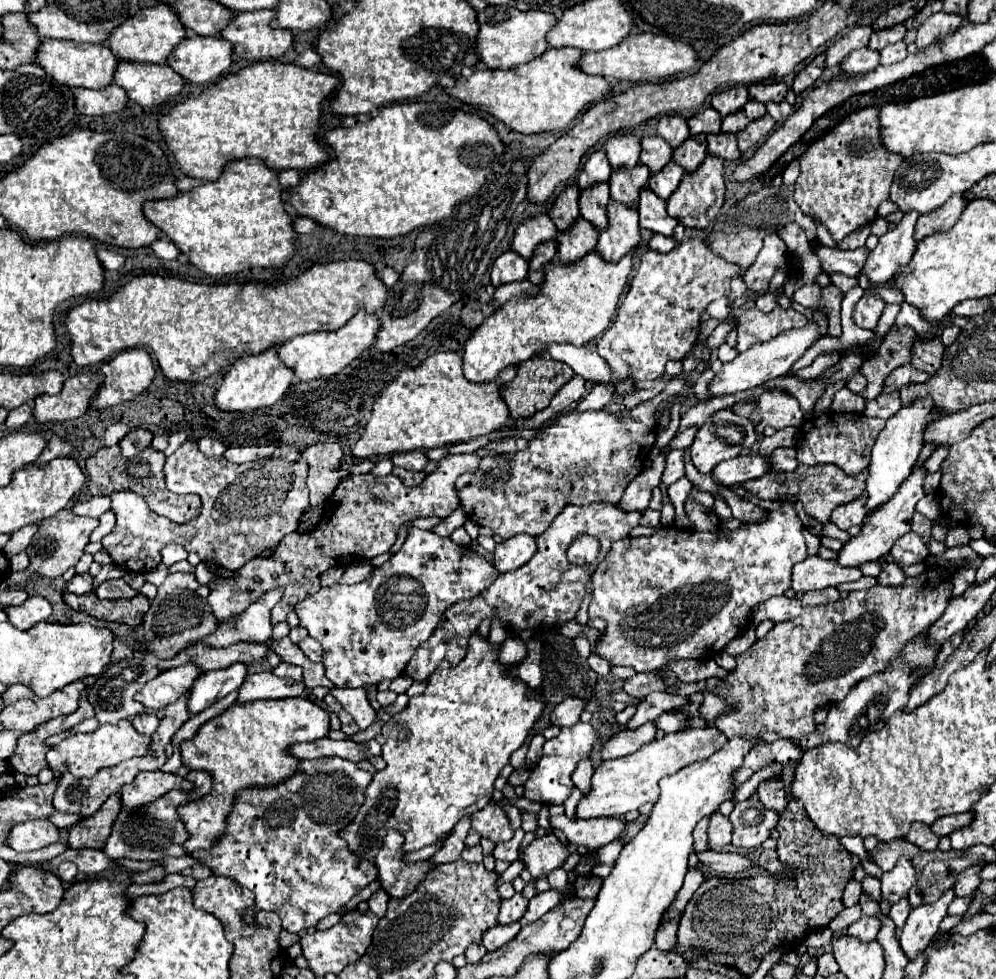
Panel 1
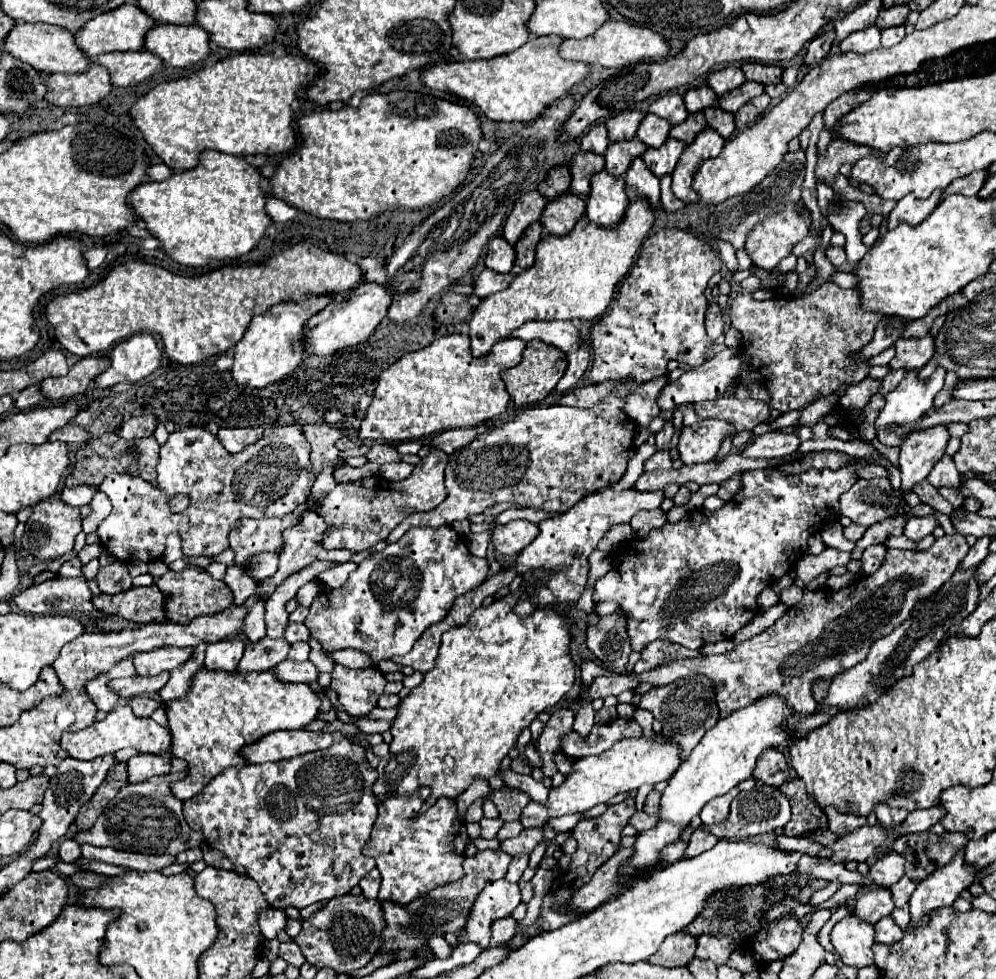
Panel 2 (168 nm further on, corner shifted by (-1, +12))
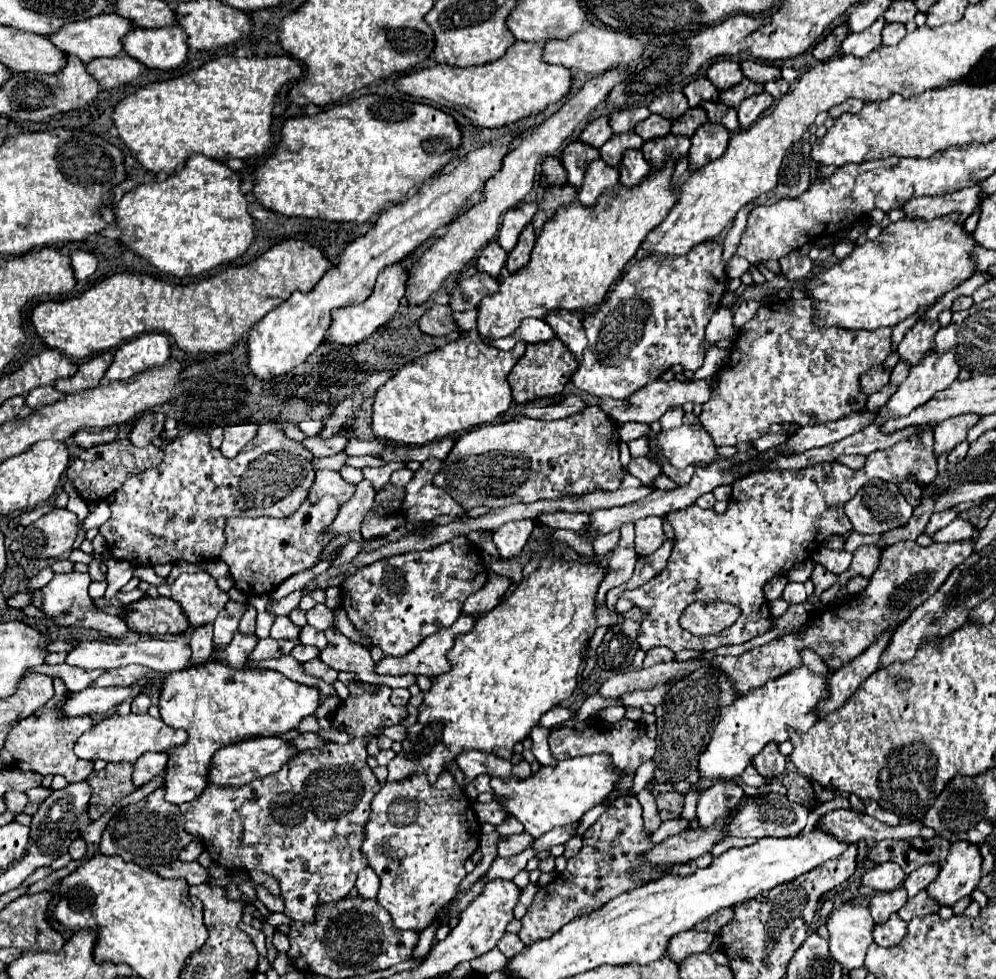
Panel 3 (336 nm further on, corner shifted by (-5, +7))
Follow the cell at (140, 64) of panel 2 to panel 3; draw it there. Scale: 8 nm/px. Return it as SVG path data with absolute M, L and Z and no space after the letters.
M124 55L112 59L94 59L88 63L88 69L102 87L114 89L124 87L136 77L140 77L146 71L146 65L142 65L138 59L130 55Z

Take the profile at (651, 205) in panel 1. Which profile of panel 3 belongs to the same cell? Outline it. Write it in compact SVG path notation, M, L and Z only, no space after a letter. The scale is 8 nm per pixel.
M630 149L630 153L626 153L626 157L622 159L620 165L620 183L628 189L640 185L648 175L650 175L652 167L646 163L646 159L642 157L640 151Z

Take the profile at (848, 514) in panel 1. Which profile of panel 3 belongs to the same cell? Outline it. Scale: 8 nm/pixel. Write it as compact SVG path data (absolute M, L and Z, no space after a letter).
M868 481L846 505L844 511L854 527L854 531L864 533L864 535L872 535L872 533L886 533L892 531L896 527L906 525L906 521L912 517L912 507L906 503L906 499L902 497L902 493L898 491L898 487L894 483L886 483L886 481Z

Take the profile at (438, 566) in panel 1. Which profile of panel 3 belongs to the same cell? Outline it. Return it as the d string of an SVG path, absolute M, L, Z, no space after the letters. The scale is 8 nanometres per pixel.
M458 537L458 545L456 541L448 541L426 551L410 551L386 557L384 561L376 561L368 567L358 569L342 581L342 609L348 613L354 629L370 639L370 645L380 647L384 655L400 657L416 649L422 639L436 633L440 627L452 625L462 613L466 597L478 591L486 583L486 579L488 571L480 563L476 547L466 537Z

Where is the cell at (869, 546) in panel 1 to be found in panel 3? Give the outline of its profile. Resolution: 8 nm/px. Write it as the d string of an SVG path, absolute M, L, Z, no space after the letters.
M966 413L962 417L950 417L934 427L934 457L940 457L944 453L950 453L958 443L966 439L968 429L978 421L980 417L974 413Z

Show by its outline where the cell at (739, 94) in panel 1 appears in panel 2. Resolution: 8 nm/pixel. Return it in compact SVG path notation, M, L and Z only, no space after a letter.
M728 66L728 68L722 68L722 70L716 70L708 76L708 86L718 94L726 94L728 90L734 90L738 86L742 86L746 82L744 74L740 68L736 66Z

